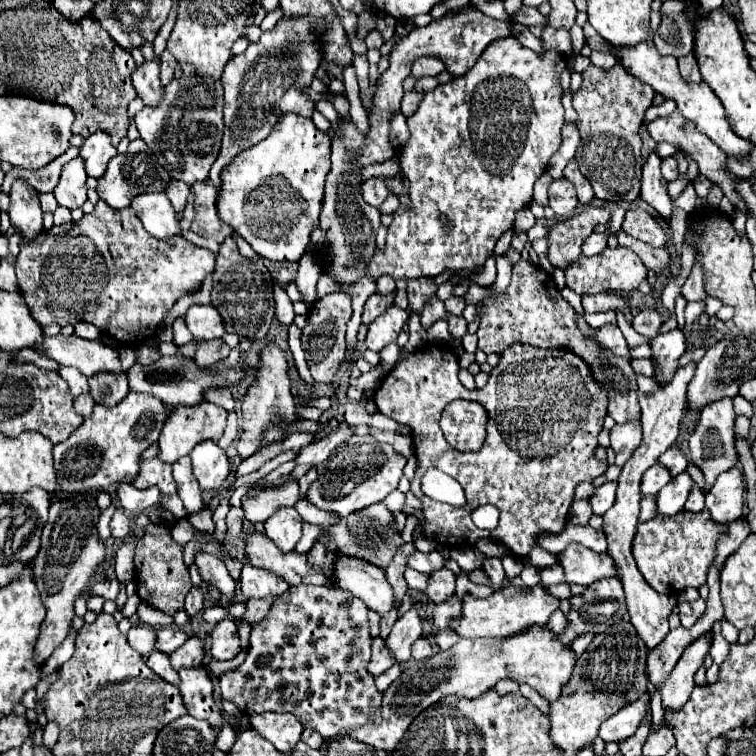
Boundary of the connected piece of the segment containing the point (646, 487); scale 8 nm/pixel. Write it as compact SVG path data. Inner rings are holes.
M654 463L642 477L642 495L648 497L648 495L658 495L658 491L672 479L670 471L664 469L660 463Z

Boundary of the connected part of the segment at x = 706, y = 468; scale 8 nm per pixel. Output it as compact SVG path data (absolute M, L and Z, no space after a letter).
M718 399L716 403L708 403L700 413L700 423L690 437L690 459L704 473L706 485L712 487L716 477L732 469L736 465L736 449L734 449L734 409L732 399Z

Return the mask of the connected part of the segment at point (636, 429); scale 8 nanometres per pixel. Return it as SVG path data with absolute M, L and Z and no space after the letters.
M634 419L632 423L624 425L614 425L614 429L610 431L610 441L612 441L610 447L616 453L616 465L624 465L642 441L640 419Z

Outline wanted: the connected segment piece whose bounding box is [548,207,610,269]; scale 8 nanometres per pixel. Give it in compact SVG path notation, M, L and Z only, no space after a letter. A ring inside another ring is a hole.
M592 207L584 209L580 215L568 219L568 221L558 221L550 235L550 263L558 269L566 269L576 259L582 255L582 243L590 237L594 227L598 223L608 223L610 221L610 211L608 207Z

